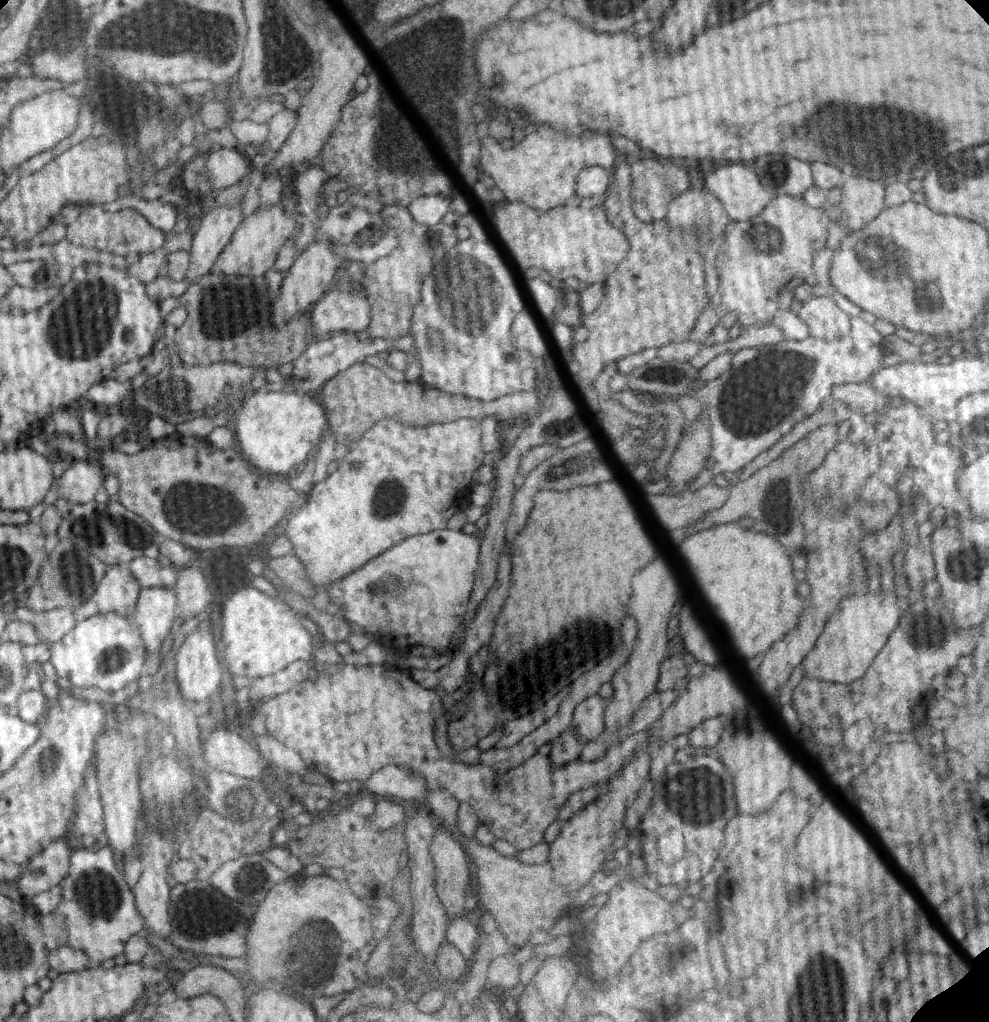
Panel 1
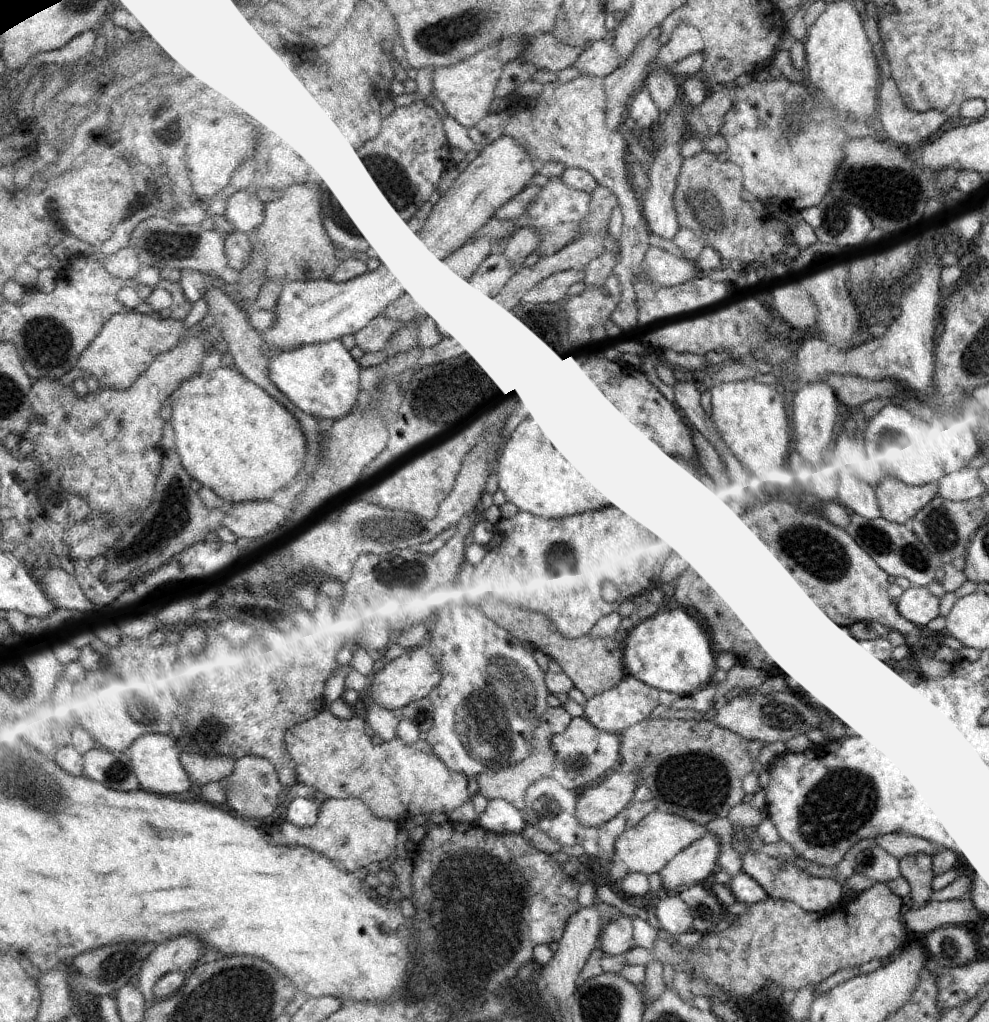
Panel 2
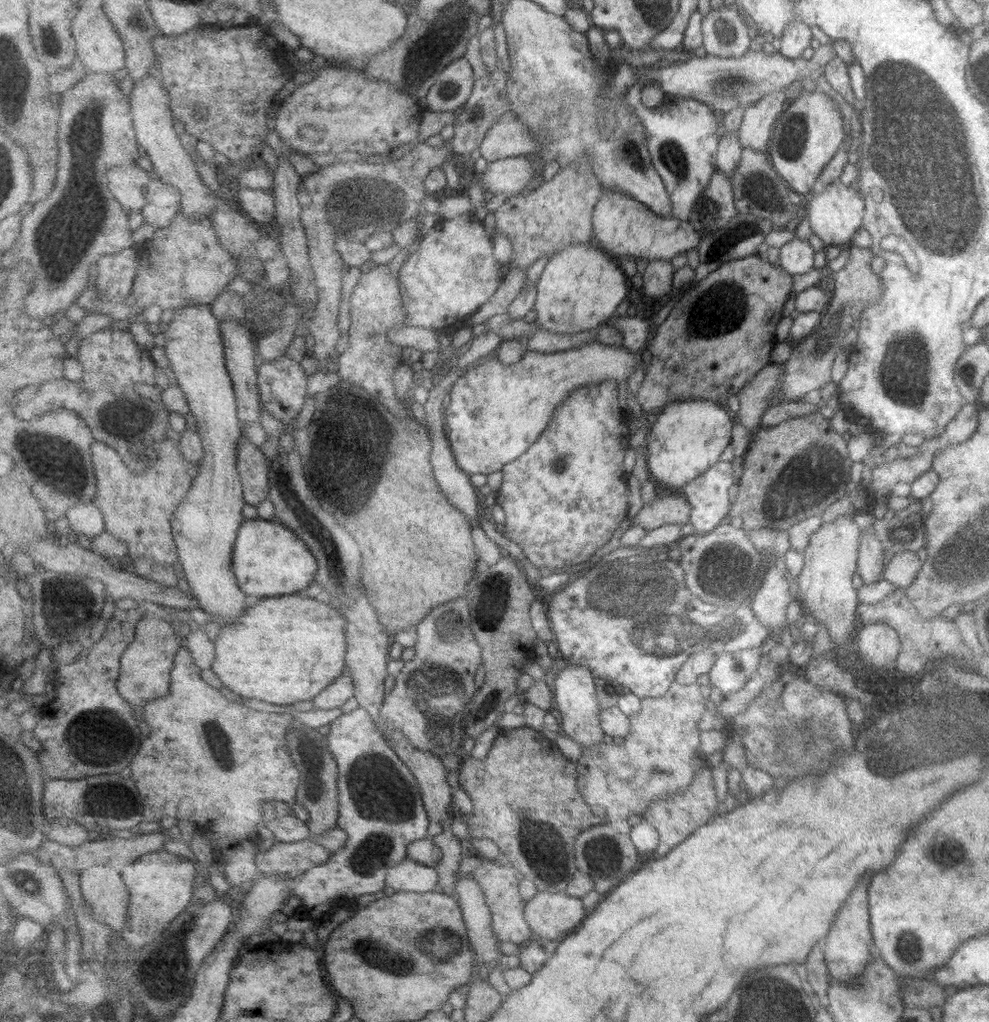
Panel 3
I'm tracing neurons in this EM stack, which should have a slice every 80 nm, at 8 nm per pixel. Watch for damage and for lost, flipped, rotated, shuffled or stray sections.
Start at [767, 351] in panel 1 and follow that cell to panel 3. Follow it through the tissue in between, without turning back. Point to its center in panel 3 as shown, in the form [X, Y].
[383, 812]

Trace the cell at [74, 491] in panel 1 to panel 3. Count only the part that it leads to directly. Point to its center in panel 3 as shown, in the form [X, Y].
[797, 257]

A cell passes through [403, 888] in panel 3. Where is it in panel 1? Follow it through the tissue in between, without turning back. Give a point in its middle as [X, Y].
[824, 318]

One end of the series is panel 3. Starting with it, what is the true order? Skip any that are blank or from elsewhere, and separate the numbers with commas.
3, 2, 1

